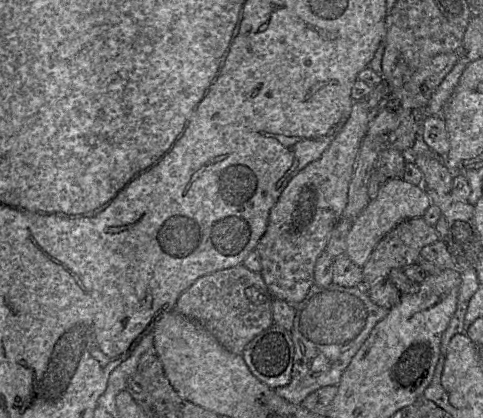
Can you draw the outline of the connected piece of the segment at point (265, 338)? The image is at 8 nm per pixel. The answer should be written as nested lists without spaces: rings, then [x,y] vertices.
[[[273,324],[241,353],[252,374],[272,389],[291,381],[294,345],[291,332]]]

